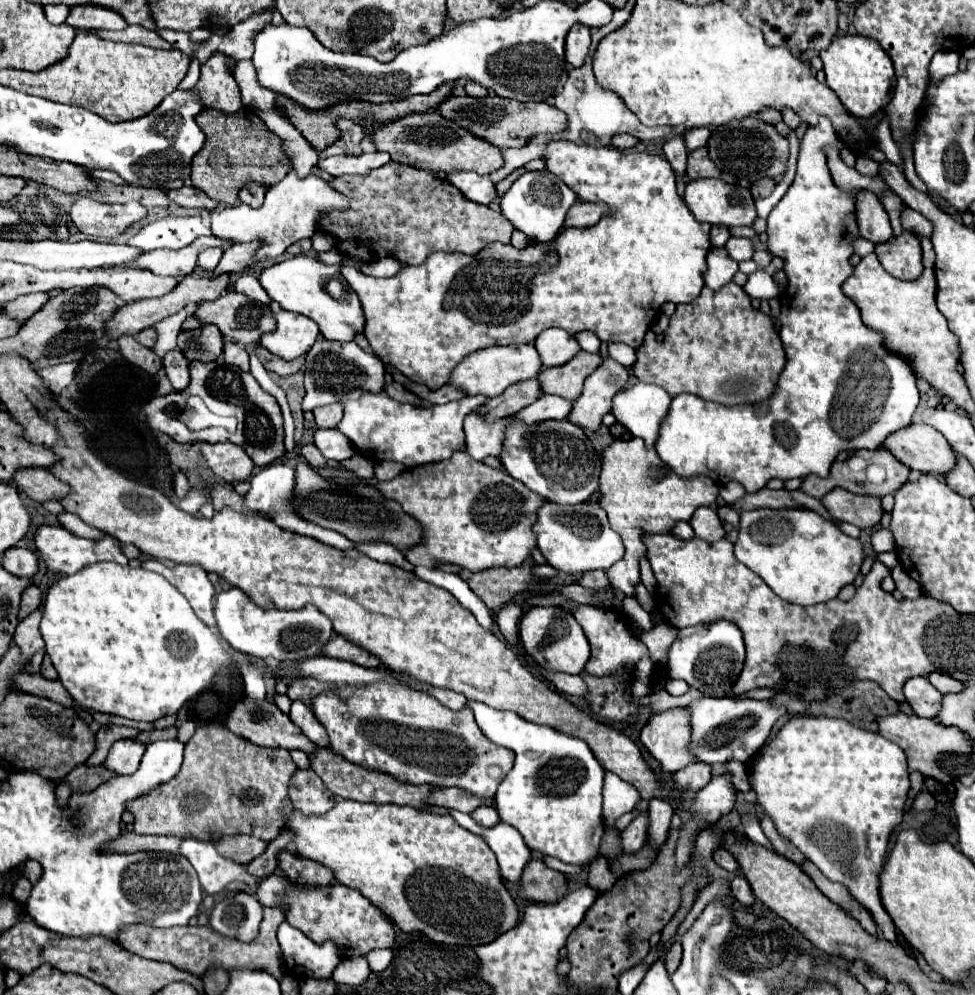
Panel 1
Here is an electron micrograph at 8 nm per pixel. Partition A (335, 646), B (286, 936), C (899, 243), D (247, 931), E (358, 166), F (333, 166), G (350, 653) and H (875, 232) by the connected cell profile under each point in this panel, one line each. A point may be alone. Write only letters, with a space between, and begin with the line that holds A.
A G
B
C
D
E F
H

